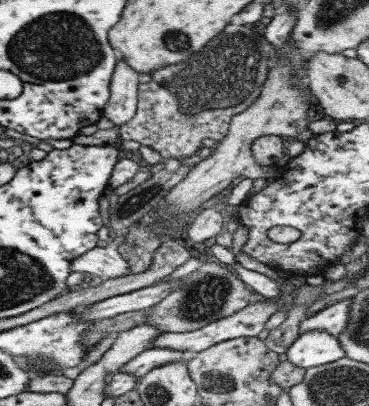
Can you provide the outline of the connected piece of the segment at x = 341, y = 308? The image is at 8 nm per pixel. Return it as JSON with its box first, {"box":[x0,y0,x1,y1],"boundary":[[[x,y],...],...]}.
{"box":[298,298,352,336],"boundary":[[[352,298],[342,299],[322,310],[318,310],[307,318],[303,318],[298,323],[298,335],[307,333],[307,331],[319,331],[319,333],[325,333],[329,336],[339,336],[347,325],[350,305],[352,305]]]}

